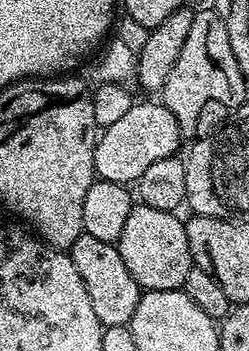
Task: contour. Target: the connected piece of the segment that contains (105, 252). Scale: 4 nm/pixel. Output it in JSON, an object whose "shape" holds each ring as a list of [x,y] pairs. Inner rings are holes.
{"shape":[[[83,232],[71,244],[69,256],[73,259],[73,267],[77,267],[77,275],[81,275],[81,283],[85,283],[85,291],[89,291],[89,304],[99,322],[104,327],[130,325],[133,311],[137,311],[141,290],[137,279],[129,275],[129,267],[125,267],[125,259],[121,259],[118,244],[104,243],[102,239]]]}

